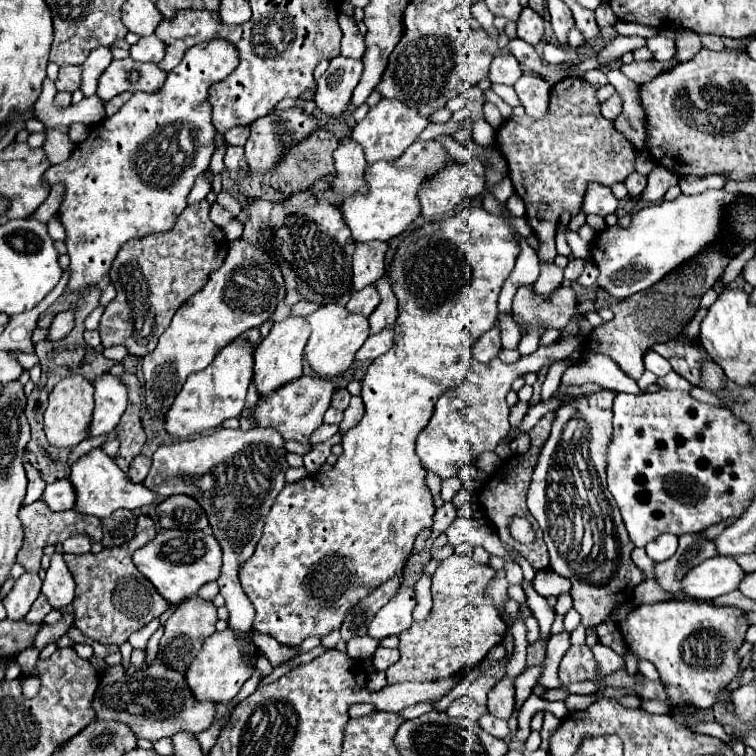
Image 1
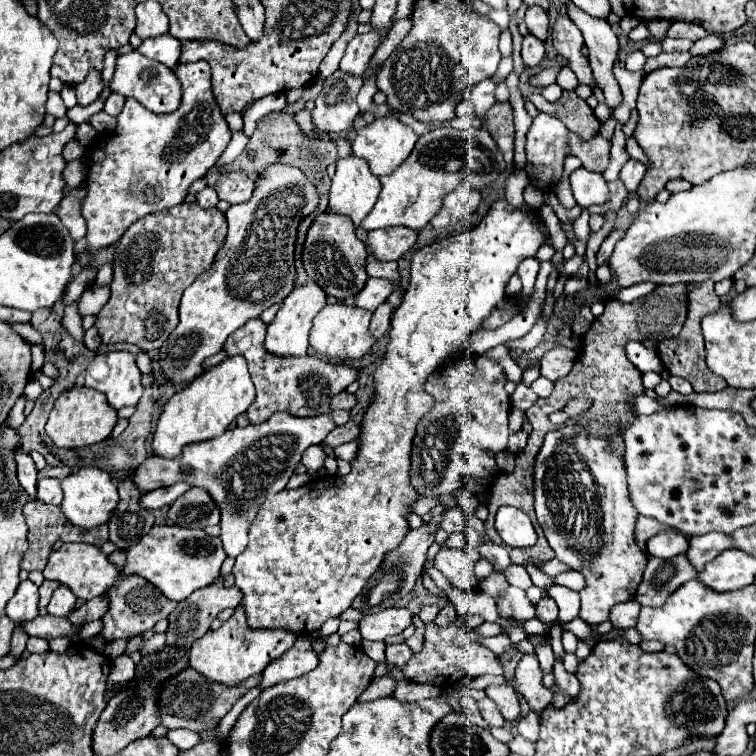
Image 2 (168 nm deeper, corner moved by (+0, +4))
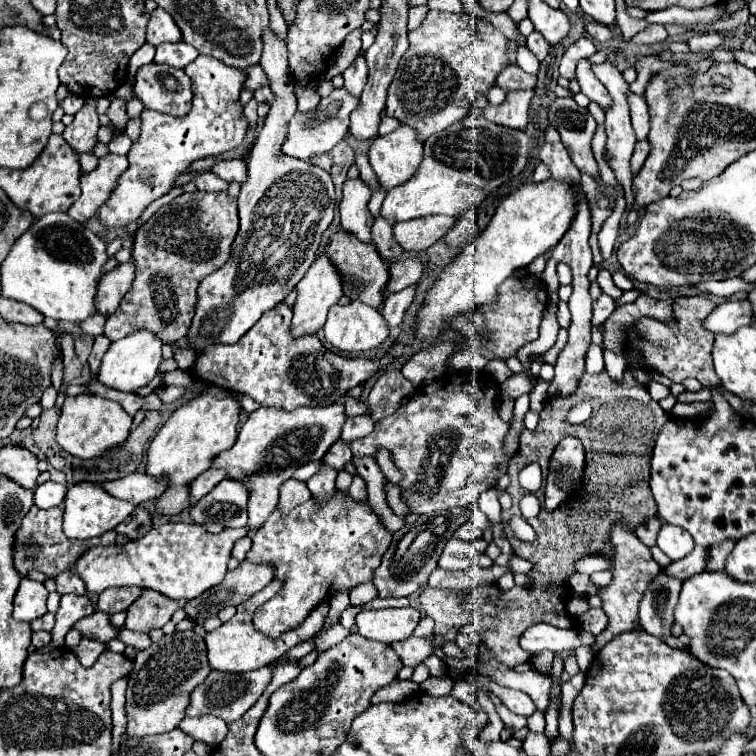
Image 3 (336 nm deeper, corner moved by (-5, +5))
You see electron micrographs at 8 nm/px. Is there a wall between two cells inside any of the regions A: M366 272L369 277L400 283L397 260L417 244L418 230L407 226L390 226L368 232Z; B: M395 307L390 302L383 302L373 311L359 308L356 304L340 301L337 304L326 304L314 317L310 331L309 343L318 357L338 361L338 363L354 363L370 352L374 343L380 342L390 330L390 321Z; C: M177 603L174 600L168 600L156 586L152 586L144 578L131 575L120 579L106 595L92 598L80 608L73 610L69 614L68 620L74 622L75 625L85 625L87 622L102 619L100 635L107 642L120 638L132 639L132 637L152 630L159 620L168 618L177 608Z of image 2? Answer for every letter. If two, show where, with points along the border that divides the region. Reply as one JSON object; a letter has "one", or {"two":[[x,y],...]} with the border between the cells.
{"A":{"two":[[368,253],[371,252],[381,259],[396,261]]},"B":{"two":[[372,313],[369,331],[377,341]]},"C":{"two":[[106,594],[109,598],[109,607],[102,618]]}}

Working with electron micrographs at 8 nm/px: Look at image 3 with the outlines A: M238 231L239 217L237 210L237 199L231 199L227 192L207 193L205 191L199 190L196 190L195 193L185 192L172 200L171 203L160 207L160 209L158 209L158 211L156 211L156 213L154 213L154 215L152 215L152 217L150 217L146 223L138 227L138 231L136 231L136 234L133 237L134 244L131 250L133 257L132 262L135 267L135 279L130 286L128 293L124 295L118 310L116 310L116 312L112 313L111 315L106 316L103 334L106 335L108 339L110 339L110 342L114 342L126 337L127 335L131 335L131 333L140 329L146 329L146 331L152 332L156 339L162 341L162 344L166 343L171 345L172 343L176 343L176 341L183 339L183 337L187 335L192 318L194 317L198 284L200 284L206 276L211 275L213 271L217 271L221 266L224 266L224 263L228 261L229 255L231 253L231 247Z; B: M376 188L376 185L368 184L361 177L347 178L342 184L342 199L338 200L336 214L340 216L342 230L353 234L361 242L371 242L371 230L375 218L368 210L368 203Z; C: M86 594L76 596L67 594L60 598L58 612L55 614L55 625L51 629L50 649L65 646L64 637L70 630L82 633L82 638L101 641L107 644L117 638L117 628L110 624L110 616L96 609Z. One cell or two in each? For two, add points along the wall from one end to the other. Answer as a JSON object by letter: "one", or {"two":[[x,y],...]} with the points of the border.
{"A":"one","B":"one","C":{"two":[[96,609],[86,617],[82,617],[72,627],[73,629]]}}

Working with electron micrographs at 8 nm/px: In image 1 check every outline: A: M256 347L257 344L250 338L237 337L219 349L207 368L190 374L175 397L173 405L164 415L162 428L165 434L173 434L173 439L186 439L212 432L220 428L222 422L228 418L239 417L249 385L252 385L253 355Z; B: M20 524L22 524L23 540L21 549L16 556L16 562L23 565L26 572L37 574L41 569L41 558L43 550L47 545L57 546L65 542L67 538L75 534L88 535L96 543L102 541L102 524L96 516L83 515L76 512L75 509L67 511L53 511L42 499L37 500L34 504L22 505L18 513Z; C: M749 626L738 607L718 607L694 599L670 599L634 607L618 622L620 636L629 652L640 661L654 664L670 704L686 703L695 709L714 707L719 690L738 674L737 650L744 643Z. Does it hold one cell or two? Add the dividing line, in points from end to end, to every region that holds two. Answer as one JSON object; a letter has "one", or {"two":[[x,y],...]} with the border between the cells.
{"A":"one","B":"one","C":"one"}

